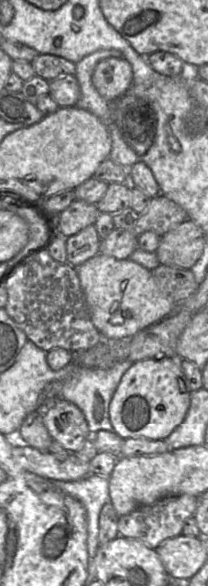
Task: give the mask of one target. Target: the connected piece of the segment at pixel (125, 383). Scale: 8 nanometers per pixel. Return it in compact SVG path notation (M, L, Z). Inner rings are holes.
M177 356L174 357L162 357L162 358L149 358L149 359L143 359L134 362L124 373L122 376L114 394L111 399L111 402L109 404L109 419L111 422L111 425L113 427L114 432L120 436L121 438L128 439L128 438L146 438L150 440L164 440L167 438L173 430L181 424L183 421L187 410L190 405L190 391L188 390L186 383L185 383L185 376L181 370L180 362L181 360L186 359L180 359Z

